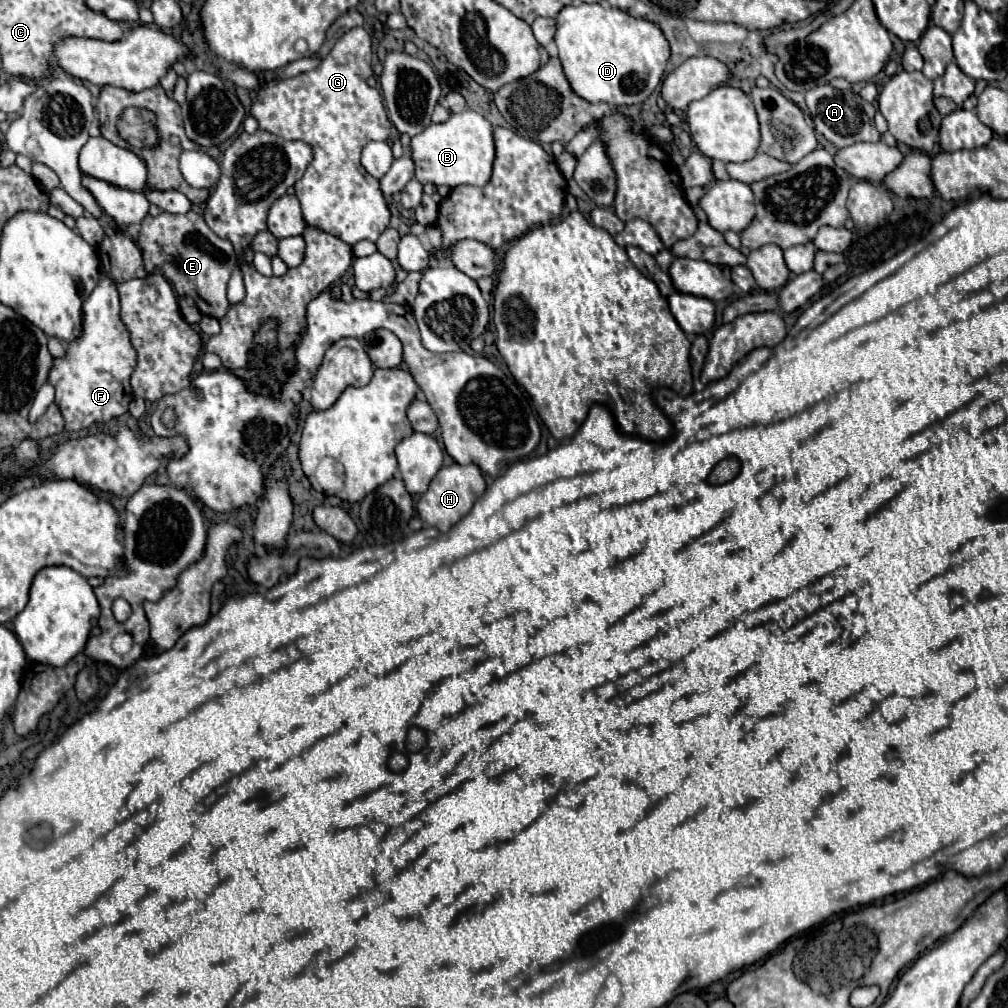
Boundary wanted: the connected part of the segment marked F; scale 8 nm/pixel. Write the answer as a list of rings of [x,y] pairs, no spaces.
[[[103,276],[97,288],[83,304],[83,332],[67,346],[65,358],[57,358],[49,374],[49,384],[55,386],[55,404],[65,418],[65,430],[79,432],[91,424],[109,422],[127,412],[133,400],[129,376],[137,366],[137,350],[121,324],[121,308],[117,296],[117,284]]]

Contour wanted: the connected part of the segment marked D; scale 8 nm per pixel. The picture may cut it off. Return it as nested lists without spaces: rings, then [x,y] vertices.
[[[601,4],[565,6],[557,14],[555,44],[559,48],[559,60],[563,72],[577,96],[589,102],[607,102],[617,106],[631,106],[643,102],[659,84],[671,56],[671,48],[661,28],[645,18],[635,18],[619,8],[603,8]]]

